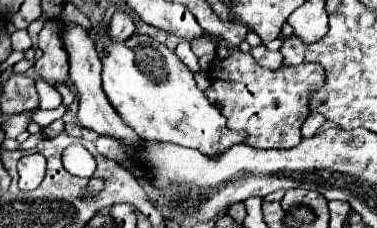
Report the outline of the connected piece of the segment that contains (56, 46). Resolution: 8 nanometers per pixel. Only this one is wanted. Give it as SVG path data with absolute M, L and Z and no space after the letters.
M46 21L44 29L40 31L38 47L42 51L42 57L36 59L32 67L34 79L44 79L48 83L66 83L68 81L68 55L62 47L62 41L58 37L58 25L52 21Z

